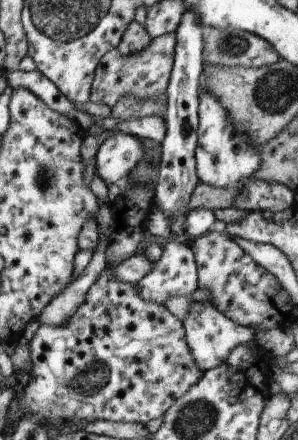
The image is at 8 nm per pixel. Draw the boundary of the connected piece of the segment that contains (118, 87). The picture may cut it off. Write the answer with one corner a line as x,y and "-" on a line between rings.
167,33
151,39
149,44
139,53
121,55
116,48
110,49
99,58
98,66
94,69
88,101
103,103
109,109
115,107
123,95
133,95
139,101
158,99
165,96
167,82
173,65
174,45
176,35

